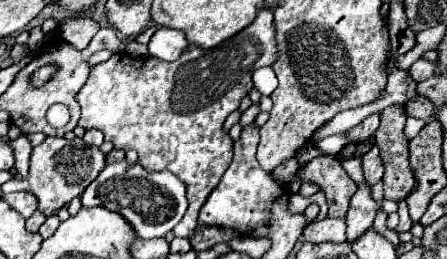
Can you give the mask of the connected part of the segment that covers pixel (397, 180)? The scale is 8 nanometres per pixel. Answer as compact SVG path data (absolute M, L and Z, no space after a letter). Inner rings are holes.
M388 106L380 112L380 128L374 134L374 144L380 148L384 162L384 198L402 200L416 186L408 164L408 138L404 136L406 112L400 106Z

